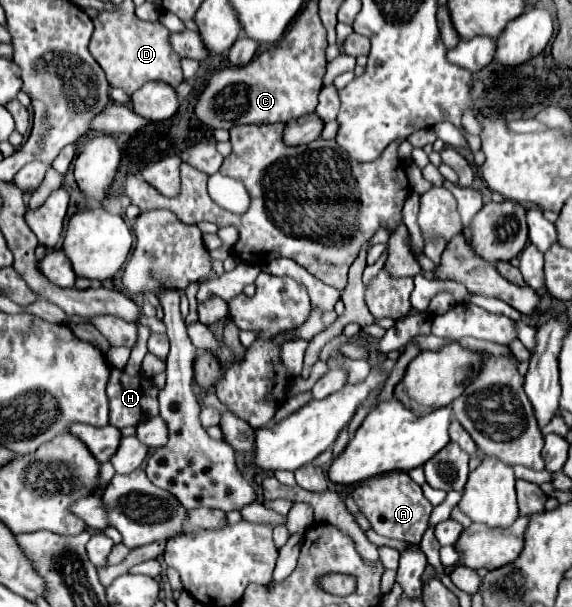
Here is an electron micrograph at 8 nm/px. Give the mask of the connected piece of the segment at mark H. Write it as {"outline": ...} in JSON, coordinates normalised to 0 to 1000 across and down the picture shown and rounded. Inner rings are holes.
{"outline":[[[196,603],[189,629],[192,699],[203,705],[238,702],[248,689],[276,682],[276,639],[252,619],[224,619]]]}

